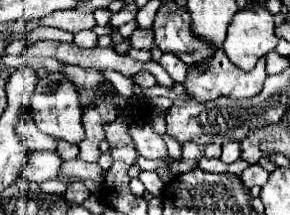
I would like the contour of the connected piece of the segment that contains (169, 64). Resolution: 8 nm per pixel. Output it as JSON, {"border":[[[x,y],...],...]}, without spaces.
{"border":[[[162,54],[160,66],[172,76],[172,80],[174,80],[176,84],[184,82],[184,78],[186,78],[186,74],[188,74],[188,66],[186,66],[176,54]]]}

